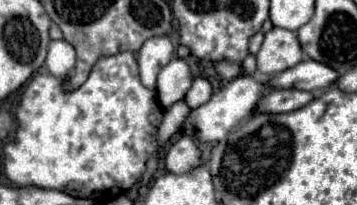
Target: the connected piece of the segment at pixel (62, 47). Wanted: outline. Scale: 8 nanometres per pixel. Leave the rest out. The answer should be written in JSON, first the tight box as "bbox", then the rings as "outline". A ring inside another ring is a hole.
{"bbox":[45,39,75,79],"outline":[[[63,39],[51,41],[49,53],[47,53],[47,59],[45,59],[45,67],[49,69],[51,75],[65,79],[75,67],[75,49]]]}

